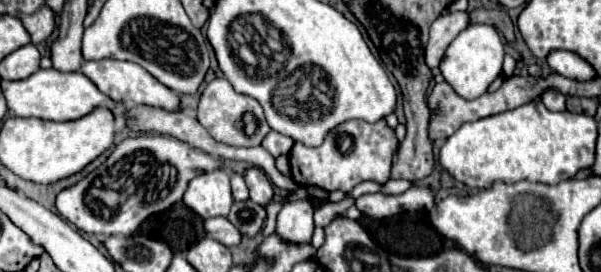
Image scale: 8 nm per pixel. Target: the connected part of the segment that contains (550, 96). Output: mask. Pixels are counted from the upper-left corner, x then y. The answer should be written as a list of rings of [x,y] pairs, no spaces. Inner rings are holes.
[[[547,88],[547,90],[541,94],[541,100],[543,100],[543,104],[545,104],[549,110],[563,110],[563,108],[565,108],[565,94],[561,94],[561,92],[555,90],[555,88]]]

